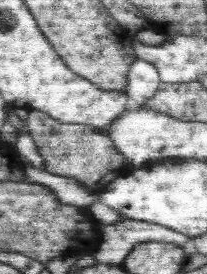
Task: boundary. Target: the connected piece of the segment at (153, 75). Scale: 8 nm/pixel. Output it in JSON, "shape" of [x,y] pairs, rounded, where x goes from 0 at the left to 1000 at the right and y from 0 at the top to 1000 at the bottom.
{"shape":[[[681,215],[633,226],[599,321],[623,369],[623,401],[686,391],[729,354],[744,354],[773,303],[758,252],[720,226]]]}

